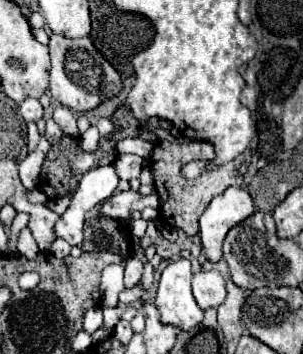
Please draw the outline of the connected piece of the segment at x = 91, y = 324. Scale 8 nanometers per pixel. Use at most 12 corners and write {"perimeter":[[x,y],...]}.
{"perimeter":[[91,307],[83,330],[93,334],[103,327],[103,309]]}

